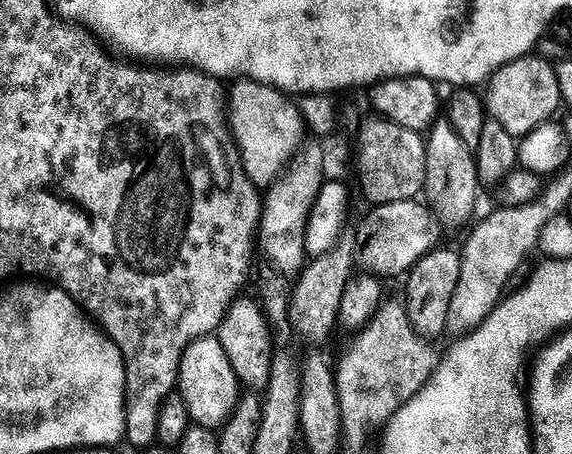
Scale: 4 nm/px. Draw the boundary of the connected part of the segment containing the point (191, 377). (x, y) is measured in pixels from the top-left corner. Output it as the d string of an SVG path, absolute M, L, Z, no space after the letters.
M217 336L202 337L193 341L184 355L178 372L177 392L184 399L194 425L221 430L229 421L240 400L240 380Z

